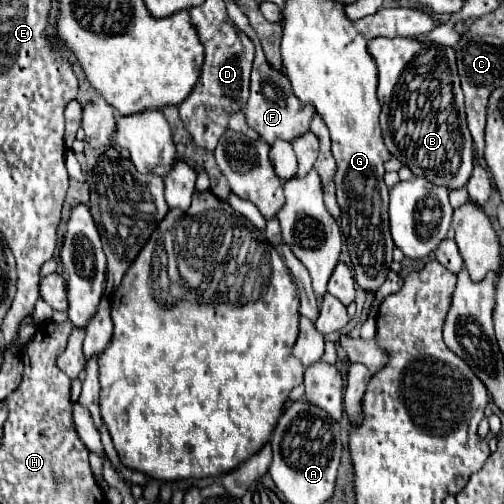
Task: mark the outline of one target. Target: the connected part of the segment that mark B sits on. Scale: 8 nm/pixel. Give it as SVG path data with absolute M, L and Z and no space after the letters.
M373 38L367 44L369 54L377 64L377 98L383 106L381 128L389 152L411 168L415 176L423 176L437 186L447 186L449 190L463 188L471 178L475 166L473 138L467 128L463 92L459 86L455 52L451 46L441 46L435 42L417 42L413 38Z

